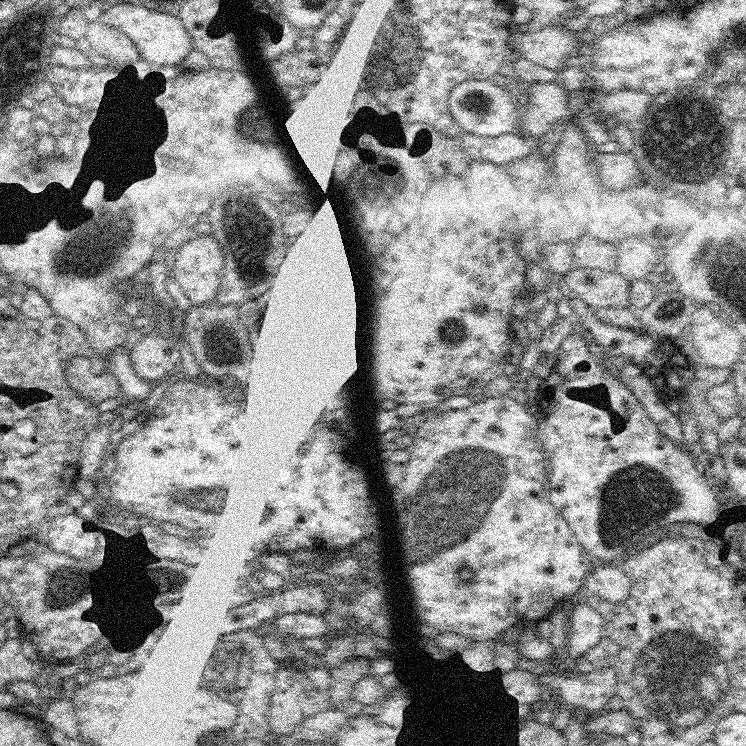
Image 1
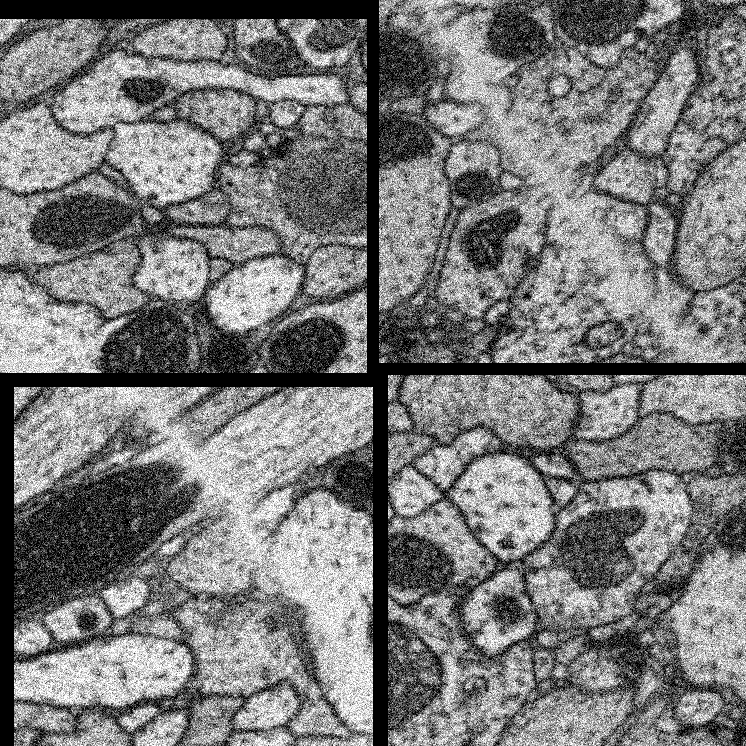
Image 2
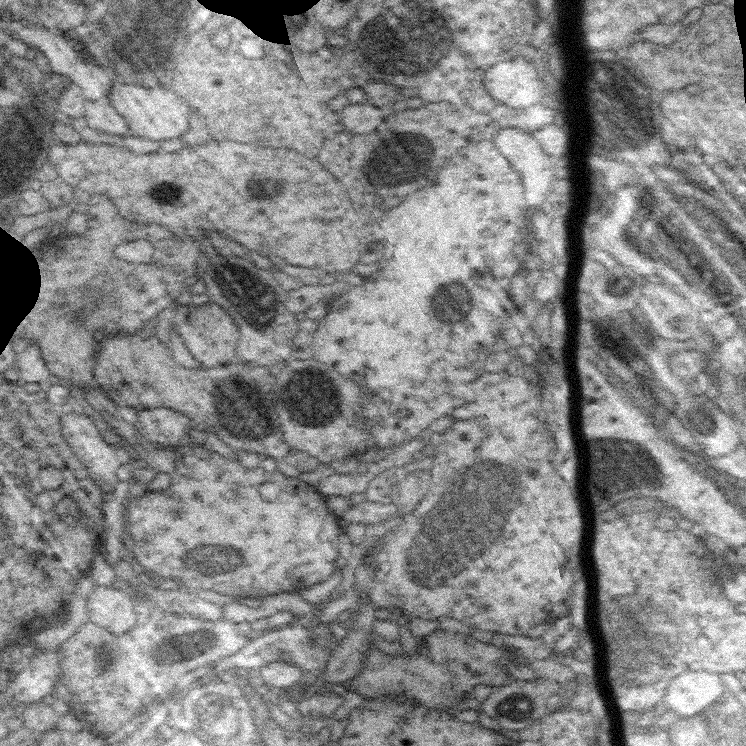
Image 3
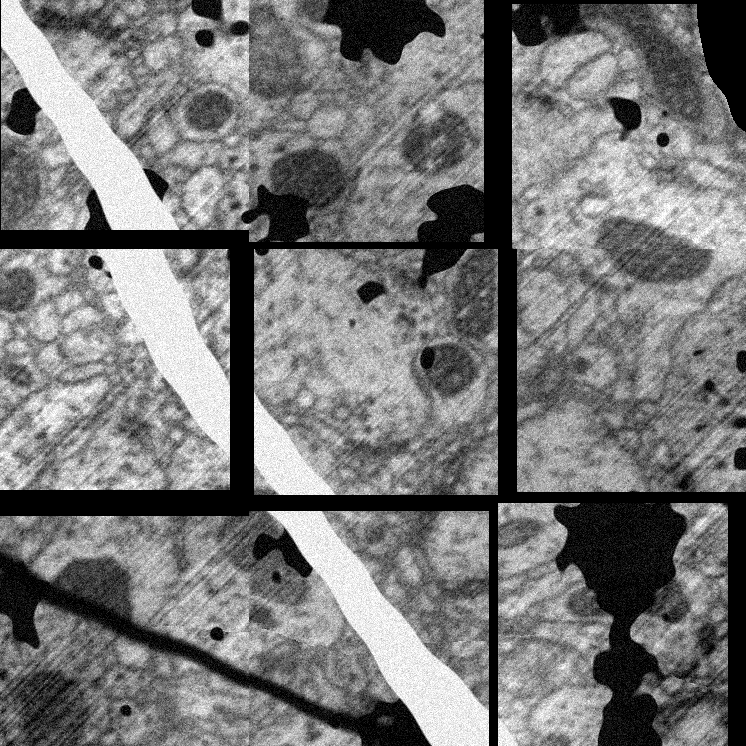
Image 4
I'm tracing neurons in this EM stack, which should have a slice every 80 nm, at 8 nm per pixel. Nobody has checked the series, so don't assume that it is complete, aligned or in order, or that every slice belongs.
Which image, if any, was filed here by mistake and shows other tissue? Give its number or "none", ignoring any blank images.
2

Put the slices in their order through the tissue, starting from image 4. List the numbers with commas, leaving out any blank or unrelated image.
4, 1, 3

